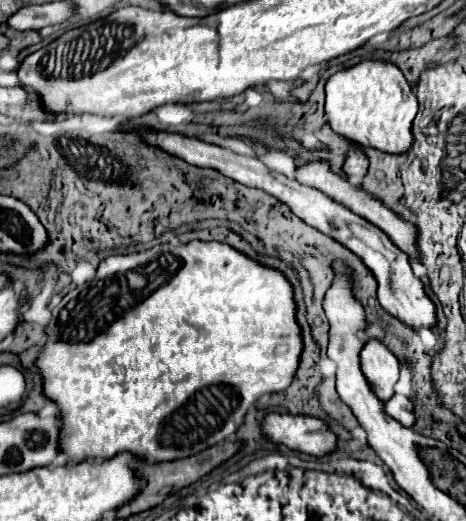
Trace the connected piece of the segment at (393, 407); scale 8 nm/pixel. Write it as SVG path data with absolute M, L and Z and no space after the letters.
M392 396L386 404L384 404L386 414L390 414L392 418L396 418L402 426L412 426L412 422L416 422L416 414L412 414L412 400L408 396Z

